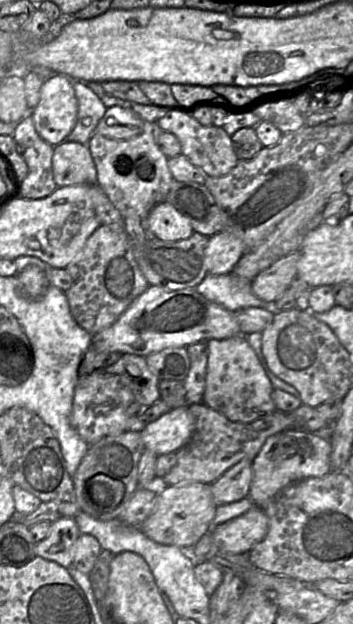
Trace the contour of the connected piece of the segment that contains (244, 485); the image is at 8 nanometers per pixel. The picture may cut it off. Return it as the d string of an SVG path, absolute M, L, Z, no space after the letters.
M241 460L211 484L217 505L229 504L249 496L253 478L253 463Z

